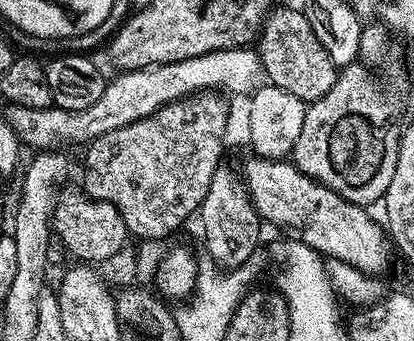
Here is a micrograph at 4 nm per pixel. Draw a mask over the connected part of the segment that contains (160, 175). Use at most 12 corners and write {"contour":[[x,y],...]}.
{"contour":[[183,96],[87,145],[86,191],[159,242],[200,211],[225,97]]}

